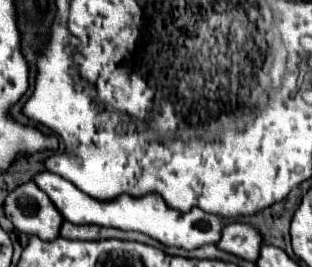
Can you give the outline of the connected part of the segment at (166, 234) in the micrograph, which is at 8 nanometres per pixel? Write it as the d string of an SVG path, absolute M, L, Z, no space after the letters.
M49 171L37 173L33 181L41 191L47 193L47 197L53 201L53 205L63 215L63 219L75 225L99 225L99 227L115 227L121 231L139 231L167 247L181 247L187 251L209 243L217 243L217 239L221 237L223 221L217 219L217 215L209 215L199 207L193 207L189 213L173 211L165 207L165 201L159 195L145 195L145 199L121 197L121 199L115 199L113 203L101 203L85 195L83 191L79 191L71 181Z

